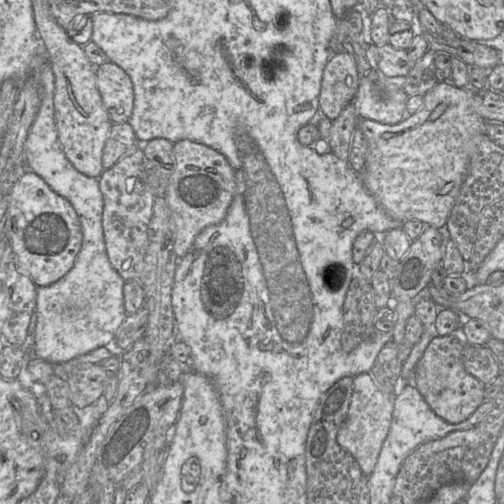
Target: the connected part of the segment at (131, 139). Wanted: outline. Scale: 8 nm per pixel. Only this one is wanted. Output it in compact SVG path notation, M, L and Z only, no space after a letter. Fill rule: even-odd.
M128 122L113 124L103 150L102 166L104 170L111 168L134 149L143 147L143 143L147 142L138 142Z

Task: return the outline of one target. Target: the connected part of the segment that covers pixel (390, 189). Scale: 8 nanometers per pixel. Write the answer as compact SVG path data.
M450 79L437 83L430 91L423 96L423 106L421 109L411 115L408 119L394 125L382 124L371 119L359 119L358 128L360 128L368 141L368 154L366 165L361 173L361 178L366 189L372 194L377 203L385 210L385 212L393 219L407 222L410 220L419 220L426 226L437 228L441 231L445 230L448 216L453 208L456 199L459 195L460 187L467 174L469 162L473 154L473 146L475 145L475 138L483 134L486 135L487 121L482 118L473 107L474 91L467 88L456 87Z

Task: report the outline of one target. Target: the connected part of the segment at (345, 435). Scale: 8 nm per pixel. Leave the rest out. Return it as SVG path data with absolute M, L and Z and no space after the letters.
M370 373L353 378L353 393L347 418L337 434L338 444L348 451L358 463L362 474L368 477L377 459L392 422L396 394L383 392Z

